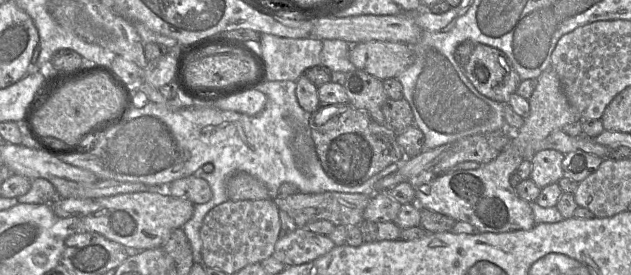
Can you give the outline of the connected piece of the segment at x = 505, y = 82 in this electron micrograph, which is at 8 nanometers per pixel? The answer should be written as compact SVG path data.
M486 44L475 45L467 64L462 69L479 93L501 104L508 103L521 82L508 56Z

